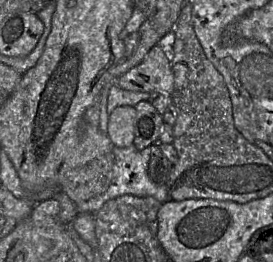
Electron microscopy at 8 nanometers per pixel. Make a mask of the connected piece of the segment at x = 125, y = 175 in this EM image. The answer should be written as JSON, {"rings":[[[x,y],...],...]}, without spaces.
{"rings":[[[132,144],[126,148],[114,147],[113,178],[108,190],[97,197],[76,203],[80,212],[94,214],[109,200],[123,195],[154,197],[161,203],[170,201],[165,184],[154,182],[148,175],[151,146],[139,151]]]}

